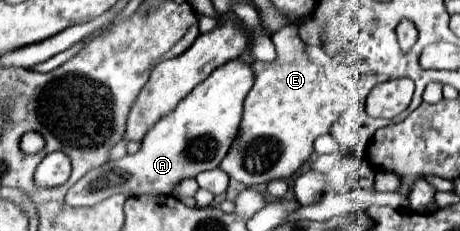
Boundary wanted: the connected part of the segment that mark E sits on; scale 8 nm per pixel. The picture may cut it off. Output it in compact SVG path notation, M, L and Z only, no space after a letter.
M288 24L288 26L284 26L284 28L282 28L282 30L278 30L278 32L276 32L276 34L272 34L272 42L274 42L274 46L276 46L276 52L278 52L278 60L276 60L276 62L254 62L254 64L252 64L252 68L254 68L254 72L256 72L256 82L254 82L254 86L252 86L252 90L250 90L250 92L248 92L248 96L246 96L246 102L244 102L244 118L242 118L242 124L240 124L240 132L238 132L238 136L236 136L236 140L234 140L234 142L232 142L232 146L230 146L230 150L228 150L228 154L226 154L226 158L224 158L224 160L222 160L222 164L220 164L220 168L222 168L222 170L224 170L224 172L226 172L226 174L228 174L228 176L230 176L230 178L234 178L234 180L238 180L238 182L242 182L242 184L244 184L244 186L256 186L256 184L264 184L264 182L272 182L272 180L278 180L278 178L288 178L288 176L292 176L292 174L294 174L294 172L296 172L296 170L298 170L298 168L300 168L300 166L302 166L302 164L304 164L304 162L306 162L306 160L308 160L308 158L310 158L310 154L312 154L312 152L314 152L314 140L316 140L316 138L318 138L318 136L322 136L322 134L328 134L328 132L330 132L330 126L332 126L332 124L334 124L334 122L336 122L336 120L338 120L338 116L340 116L340 114L344 114L344 112L348 112L348 110L350 110L350 112L352 112L352 114L350 114L350 116L352 116L352 118L351 118L351 119L350 119L350 120L352 120L352 126L353 126L353 125L356 125L356 126L358 126L358 122L364 122L364 120L358 120L358 118L356 118L356 114L366 114L366 112L365 112L365 102L364 102L364 112L358 112L358 108L360 108L360 106L356 106L356 104L354 104L354 96L352 96L352 90L354 90L354 86L362 86L362 80L364 80L364 79L353 79L353 82L354 82L354 84L357 84L357 85L351 85L351 79L331 79L331 78L329 78L329 77L326 77L326 74L324 74L324 68L322 68L322 66L320 66L320 64L316 64L316 62L312 62L312 60L310 60L310 58L308 58L308 54L306 54L306 44L304 44L304 42L302 42L302 40L300 40L300 36L298 36L298 26L296 26L296 24Z

